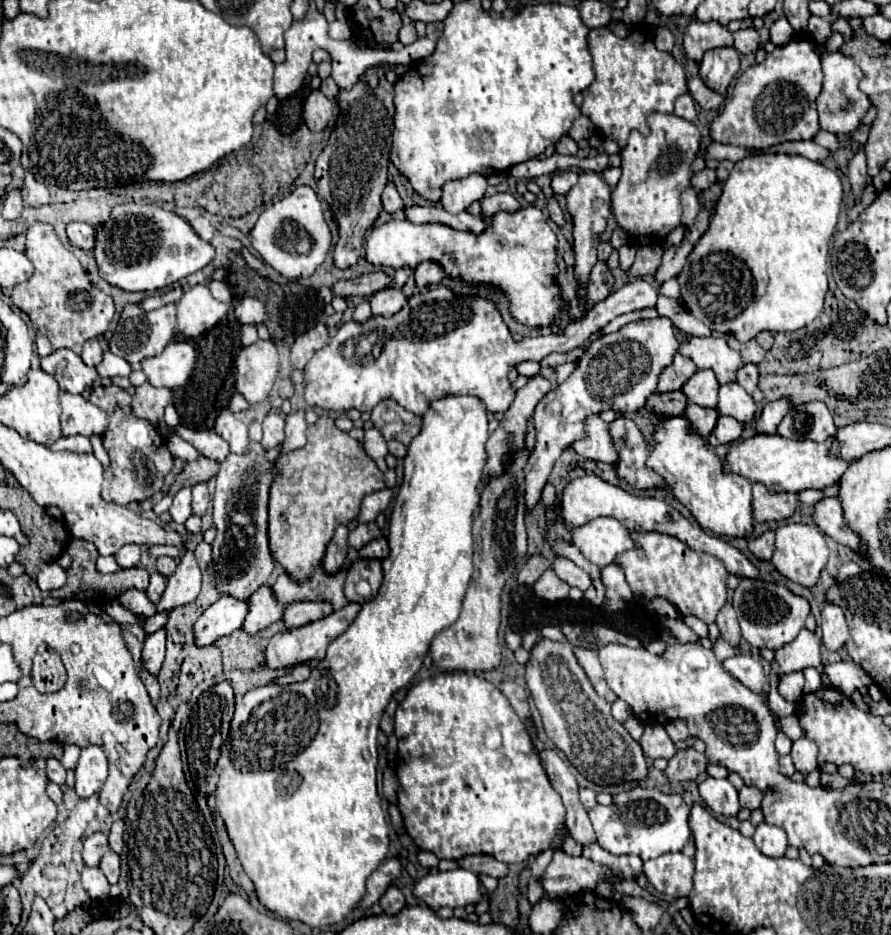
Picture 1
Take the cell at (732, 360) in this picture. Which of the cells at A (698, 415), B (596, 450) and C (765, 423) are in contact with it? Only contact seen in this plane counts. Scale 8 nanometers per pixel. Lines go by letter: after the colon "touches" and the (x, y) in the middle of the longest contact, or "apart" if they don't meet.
A: apart
B: apart
C: apart

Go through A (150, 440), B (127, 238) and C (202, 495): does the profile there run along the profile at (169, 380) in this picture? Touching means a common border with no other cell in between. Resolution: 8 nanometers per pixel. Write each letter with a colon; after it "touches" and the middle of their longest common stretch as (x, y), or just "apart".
A: apart
B: apart
C: apart

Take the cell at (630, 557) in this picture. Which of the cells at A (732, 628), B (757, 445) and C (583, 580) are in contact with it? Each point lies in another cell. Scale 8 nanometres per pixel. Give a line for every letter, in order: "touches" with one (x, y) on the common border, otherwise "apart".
A: touches (720, 609)
B: apart
C: apart

